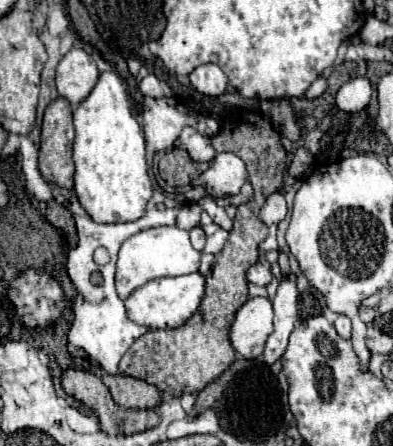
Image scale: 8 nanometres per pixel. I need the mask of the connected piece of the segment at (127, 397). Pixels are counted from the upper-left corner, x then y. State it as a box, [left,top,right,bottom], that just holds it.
[102,374,162,408]

